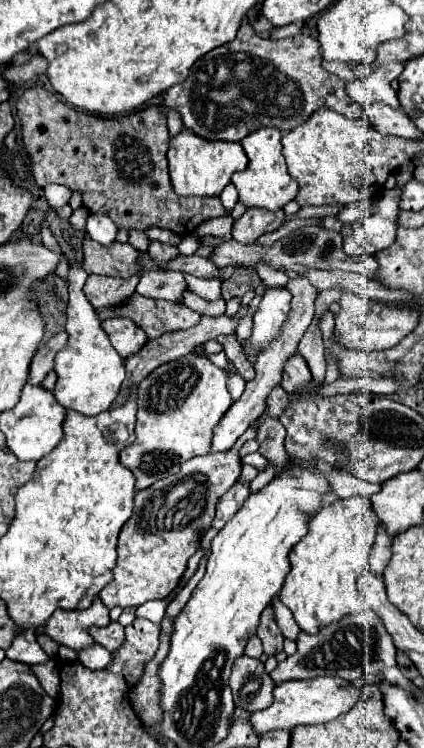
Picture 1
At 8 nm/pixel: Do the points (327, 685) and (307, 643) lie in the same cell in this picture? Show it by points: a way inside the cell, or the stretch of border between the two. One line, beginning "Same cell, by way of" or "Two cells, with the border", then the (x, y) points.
Two cells, with the border (275, 685), (284, 682), (289, 682), (290, 680), (309, 680), (322, 676), (335, 676), (338, 678), (343, 678), (347, 681), (351, 681)

